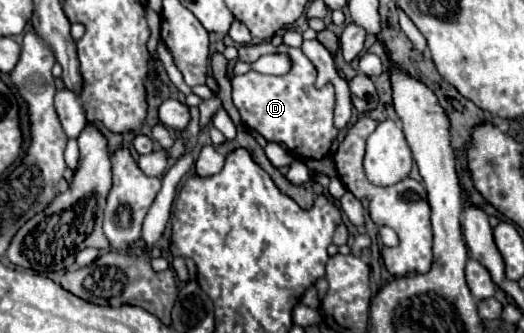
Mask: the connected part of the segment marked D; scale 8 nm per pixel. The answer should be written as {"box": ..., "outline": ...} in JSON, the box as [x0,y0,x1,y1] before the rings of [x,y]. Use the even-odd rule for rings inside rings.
{"box":[233,41,339,159],"outline":[[[269,41],[257,43],[251,47],[239,49],[239,61],[253,63],[261,55],[285,53],[291,57],[291,71],[285,75],[261,75],[257,71],[249,71],[233,77],[233,103],[241,113],[241,119],[261,133],[267,141],[283,143],[289,151],[297,153],[301,159],[323,159],[331,143],[337,139],[339,129],[333,123],[333,107],[335,107],[335,89],[333,85],[325,85],[321,89],[315,87],[315,67],[303,55],[301,49],[295,47],[273,47]]]}

